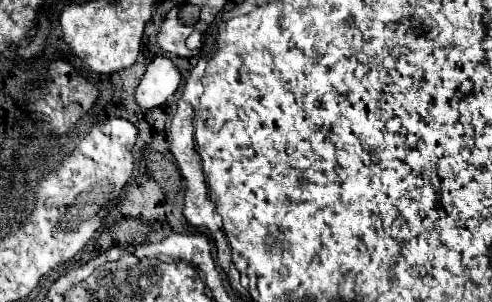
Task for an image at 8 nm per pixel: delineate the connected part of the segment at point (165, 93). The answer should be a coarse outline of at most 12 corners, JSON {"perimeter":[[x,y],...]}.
{"perimeter":[[167,57],[149,63],[135,99],[143,109],[163,105],[181,73]]}

